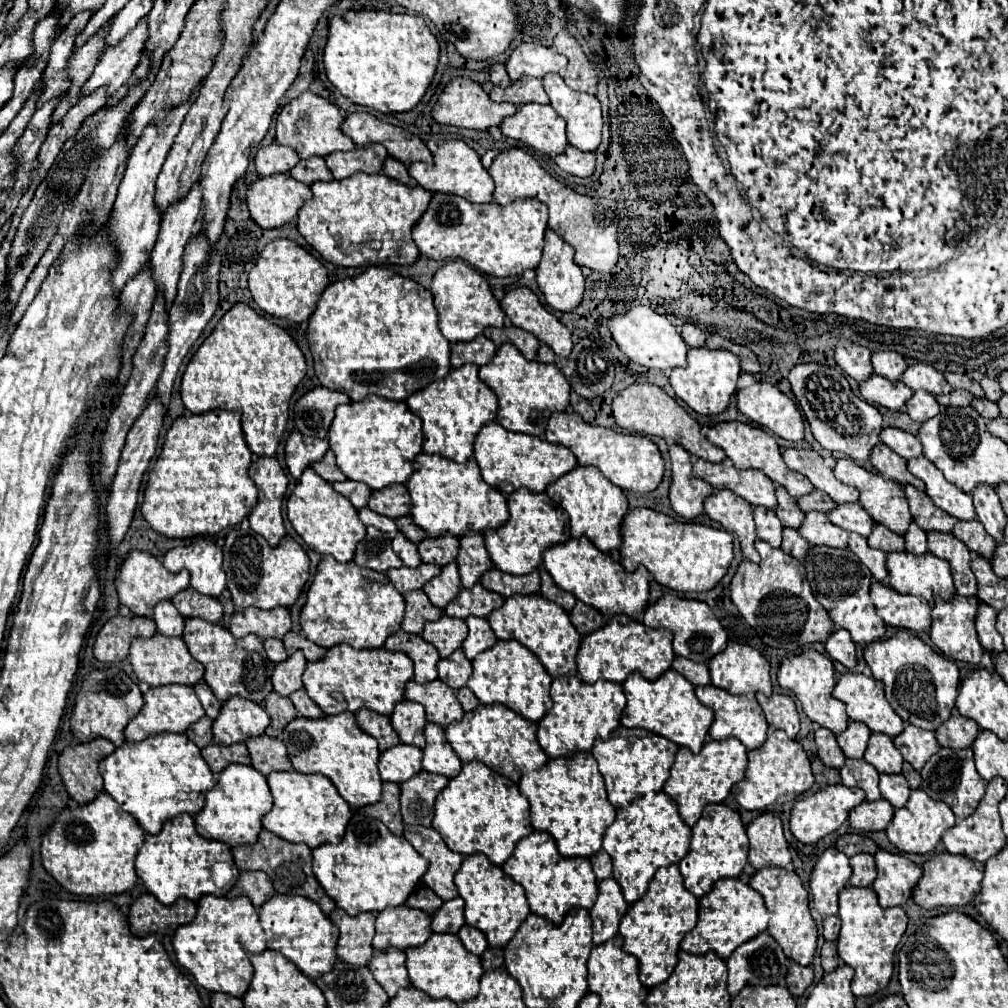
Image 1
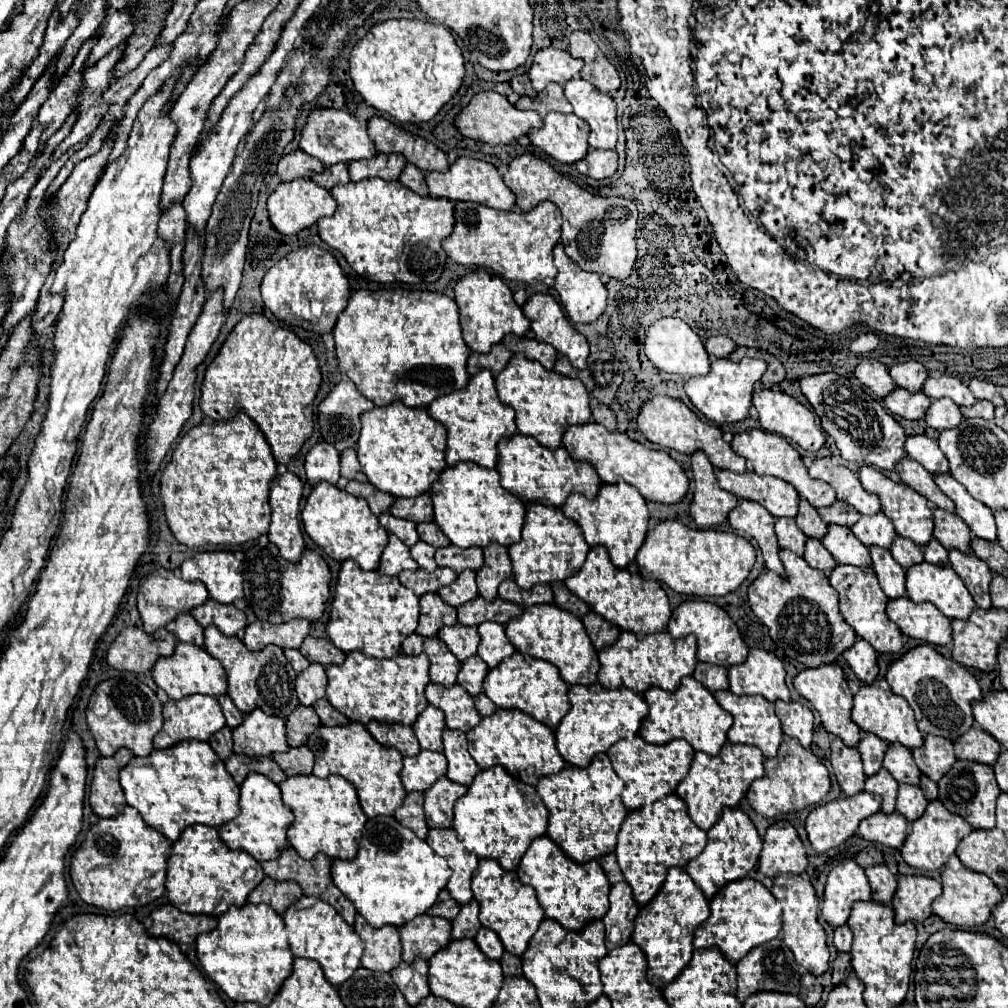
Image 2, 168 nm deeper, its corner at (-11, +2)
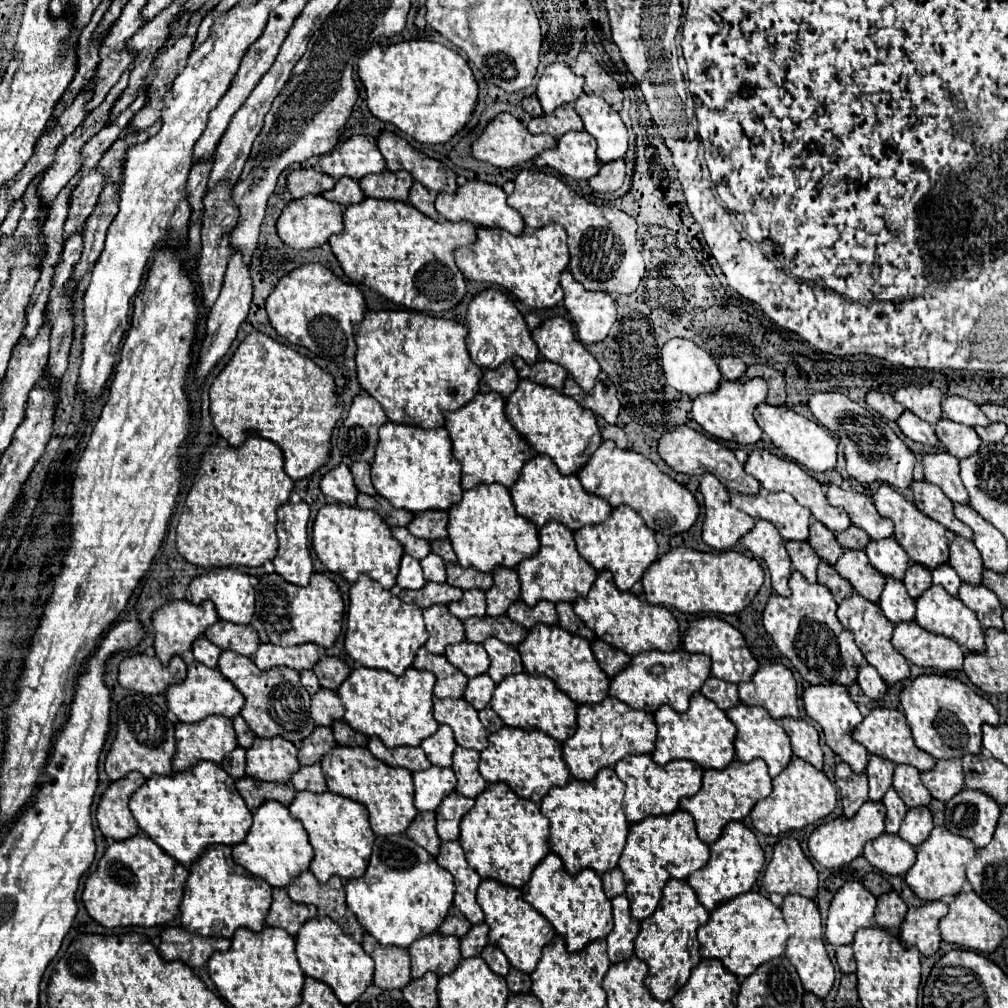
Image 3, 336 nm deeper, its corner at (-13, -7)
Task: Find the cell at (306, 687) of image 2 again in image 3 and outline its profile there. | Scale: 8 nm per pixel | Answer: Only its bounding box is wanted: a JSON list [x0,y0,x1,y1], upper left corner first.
[311,688,345,726]

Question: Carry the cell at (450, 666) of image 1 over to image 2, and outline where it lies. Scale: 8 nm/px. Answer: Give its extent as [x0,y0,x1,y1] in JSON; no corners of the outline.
[457,655,489,697]

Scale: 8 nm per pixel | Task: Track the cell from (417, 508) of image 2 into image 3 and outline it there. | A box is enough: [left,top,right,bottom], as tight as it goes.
[407,512,449,542]

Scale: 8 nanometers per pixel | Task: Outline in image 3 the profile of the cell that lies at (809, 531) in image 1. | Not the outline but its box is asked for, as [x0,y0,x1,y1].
[835,552,885,602]

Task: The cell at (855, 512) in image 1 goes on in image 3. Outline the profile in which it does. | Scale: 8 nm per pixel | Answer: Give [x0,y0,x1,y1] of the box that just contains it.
[867,538,909,580]

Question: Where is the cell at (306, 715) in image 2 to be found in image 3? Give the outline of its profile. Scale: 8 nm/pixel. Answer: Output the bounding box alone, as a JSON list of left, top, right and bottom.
[299,726,337,766]

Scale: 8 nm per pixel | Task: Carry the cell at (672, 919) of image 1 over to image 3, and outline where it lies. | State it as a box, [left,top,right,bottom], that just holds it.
[635,880,709,1002]

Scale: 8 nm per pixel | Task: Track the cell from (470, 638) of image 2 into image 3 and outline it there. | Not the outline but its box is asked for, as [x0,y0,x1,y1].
[445,640,489,678]

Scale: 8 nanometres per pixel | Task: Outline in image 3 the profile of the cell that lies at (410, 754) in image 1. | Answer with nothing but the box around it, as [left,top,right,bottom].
[413,768,457,812]

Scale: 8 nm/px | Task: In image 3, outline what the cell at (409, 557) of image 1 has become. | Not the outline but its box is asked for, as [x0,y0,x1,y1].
[421,554,445,584]

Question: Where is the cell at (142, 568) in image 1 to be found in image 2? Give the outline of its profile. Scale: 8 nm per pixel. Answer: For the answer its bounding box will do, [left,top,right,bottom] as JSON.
[137,567,207,635]

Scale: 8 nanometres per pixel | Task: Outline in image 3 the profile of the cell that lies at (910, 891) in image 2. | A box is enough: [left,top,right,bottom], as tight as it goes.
[899,904,947,956]

